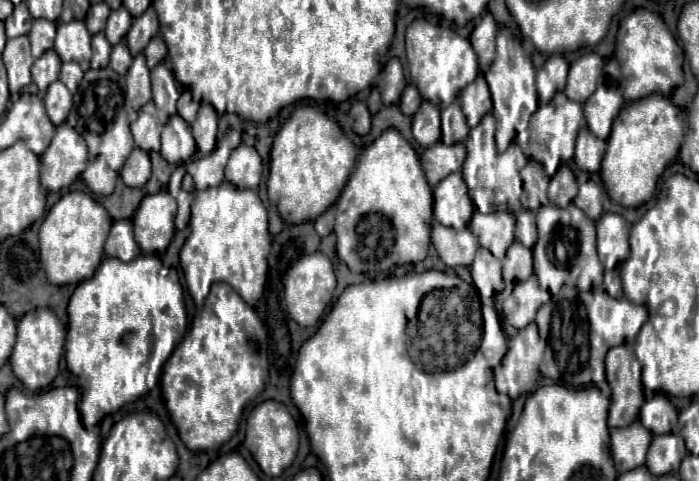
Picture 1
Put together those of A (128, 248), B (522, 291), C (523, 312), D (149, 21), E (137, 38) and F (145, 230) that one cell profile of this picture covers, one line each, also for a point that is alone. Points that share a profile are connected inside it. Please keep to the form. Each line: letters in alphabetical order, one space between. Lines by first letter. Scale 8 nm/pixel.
A
B C
D E
F

